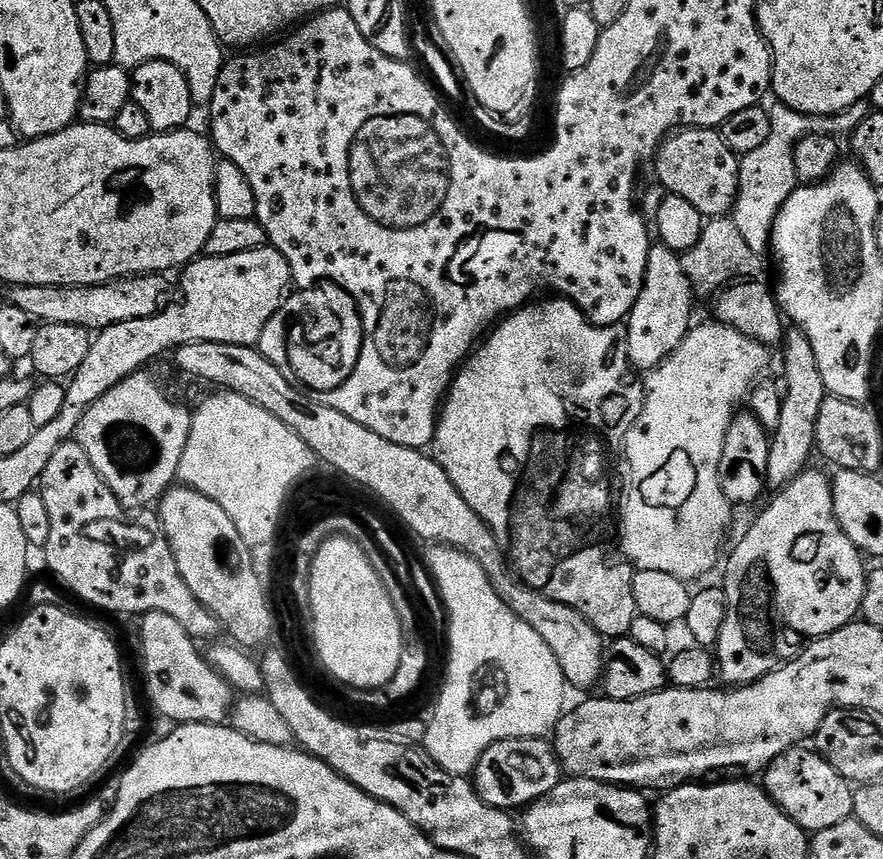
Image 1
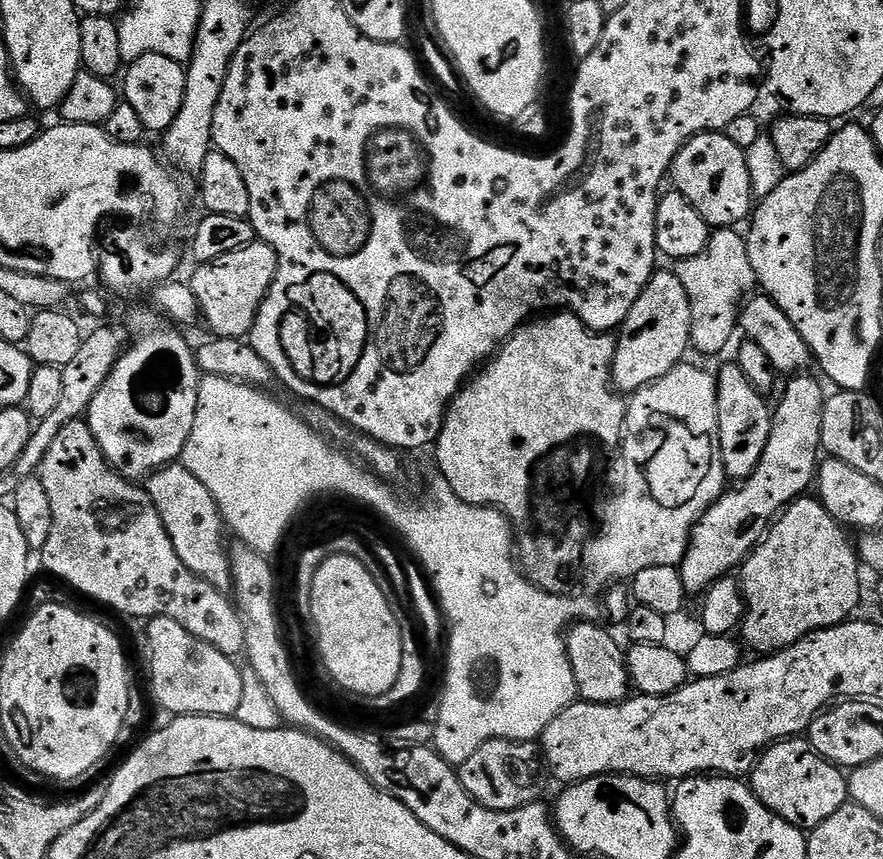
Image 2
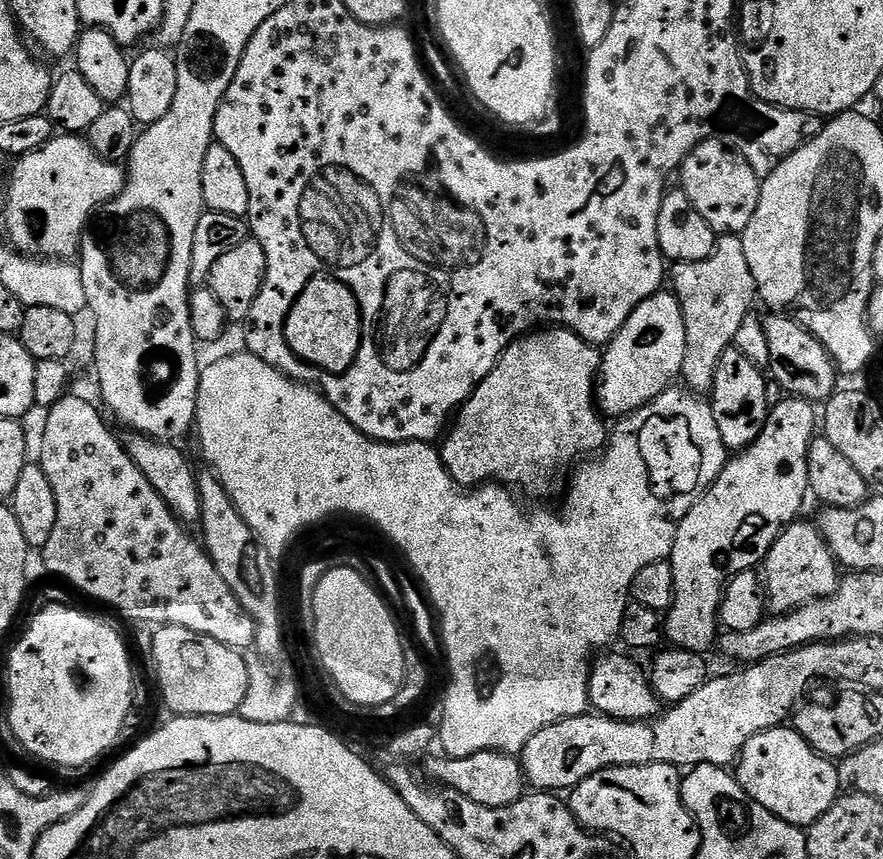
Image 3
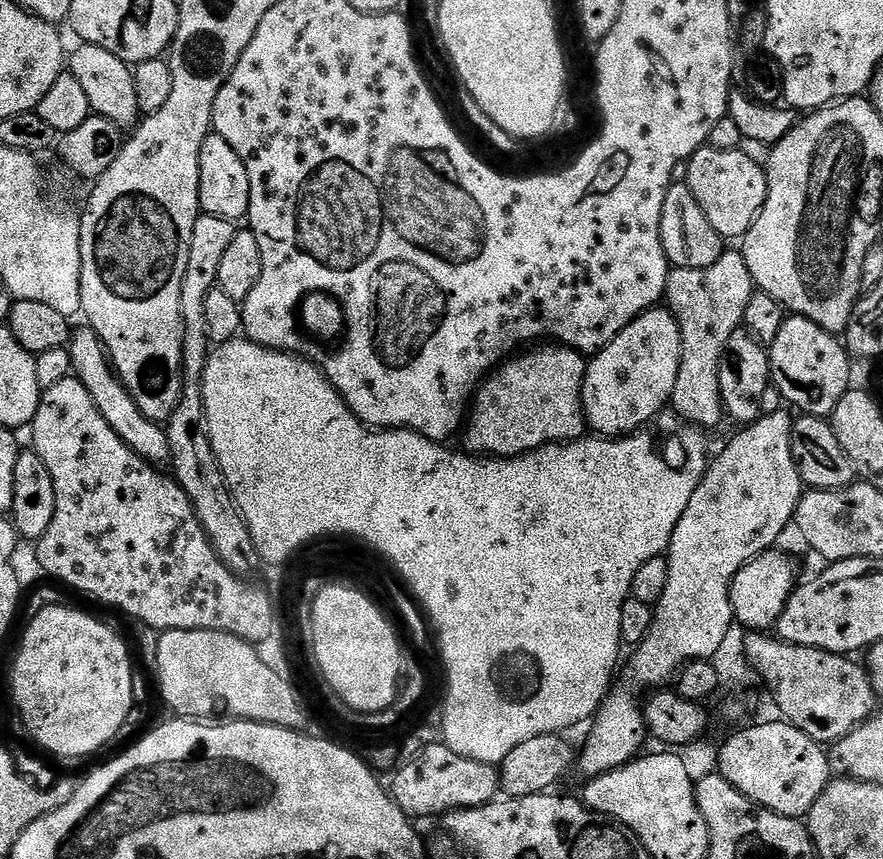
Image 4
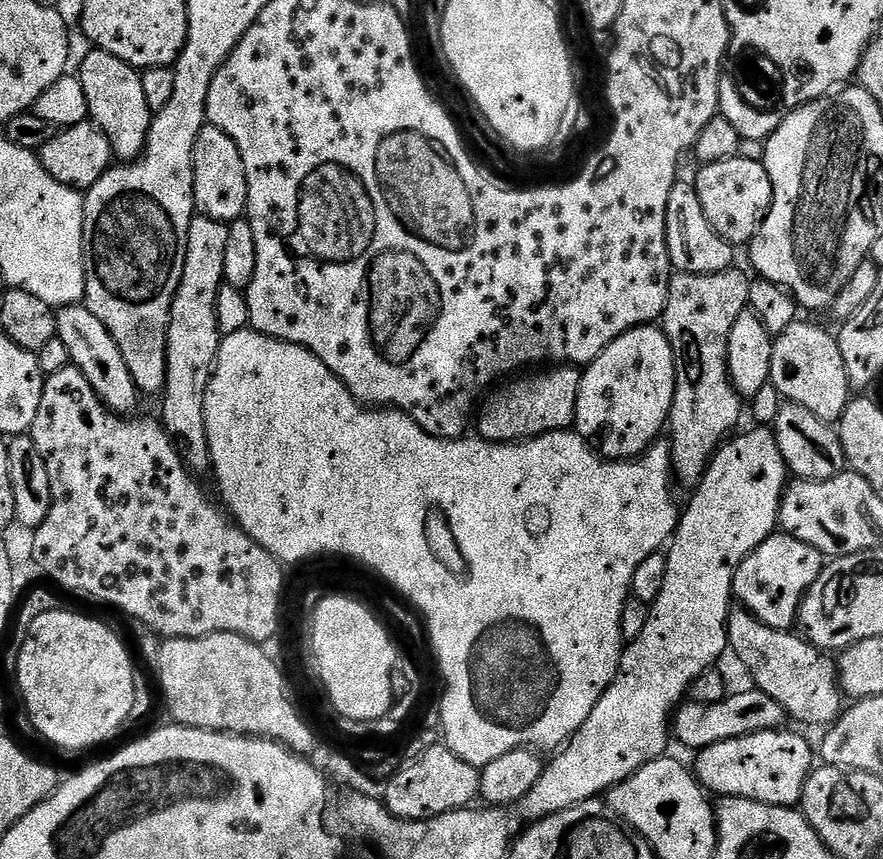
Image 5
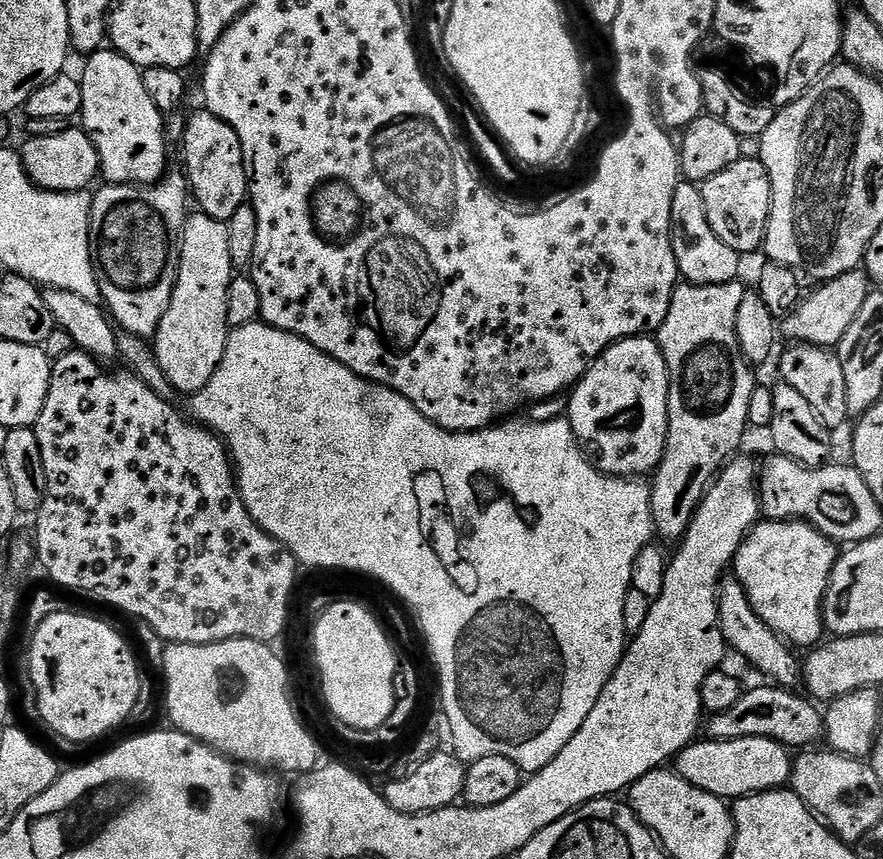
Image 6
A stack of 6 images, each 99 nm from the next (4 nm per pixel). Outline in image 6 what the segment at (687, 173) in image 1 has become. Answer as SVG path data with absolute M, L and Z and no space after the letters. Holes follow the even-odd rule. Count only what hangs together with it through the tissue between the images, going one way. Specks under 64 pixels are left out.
M742 158L734 162L734 166L726 166L722 174L714 174L714 178L700 185L700 193L702 202L706 202L706 218L710 218L714 234L718 234L726 246L734 246L734 250L741 254L759 253L763 249L772 213L772 183L766 166L759 158Z

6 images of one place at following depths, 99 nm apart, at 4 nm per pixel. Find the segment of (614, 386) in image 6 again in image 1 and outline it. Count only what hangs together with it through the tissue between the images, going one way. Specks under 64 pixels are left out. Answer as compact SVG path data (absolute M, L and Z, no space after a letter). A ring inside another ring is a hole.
M661 243L649 247L642 294L638 294L638 302L634 302L626 321L628 357L633 369L654 369L674 350L678 350L694 324L692 296L694 289L690 278L686 278L686 270L682 270L680 256Z

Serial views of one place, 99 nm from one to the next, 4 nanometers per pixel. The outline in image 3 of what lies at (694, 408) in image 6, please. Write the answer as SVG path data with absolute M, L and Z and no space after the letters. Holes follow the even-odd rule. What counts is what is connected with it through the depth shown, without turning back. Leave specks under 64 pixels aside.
M721 235L710 258L702 258L702 262L673 263L670 288L682 306L686 326L686 358L680 376L691 391L711 393L718 358L732 347L734 334L738 334L738 326L742 326L742 318L749 316L753 311L752 303L758 300L754 274L750 274L750 262L746 262L743 239Z

